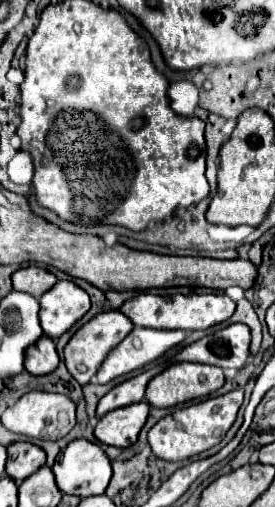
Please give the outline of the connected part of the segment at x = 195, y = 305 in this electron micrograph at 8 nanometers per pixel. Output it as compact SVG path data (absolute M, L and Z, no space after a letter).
M140 294L128 300L120 310L142 328L162 328L162 330L206 330L220 322L226 322L234 314L236 304L226 294L190 294L190 296L154 296Z

